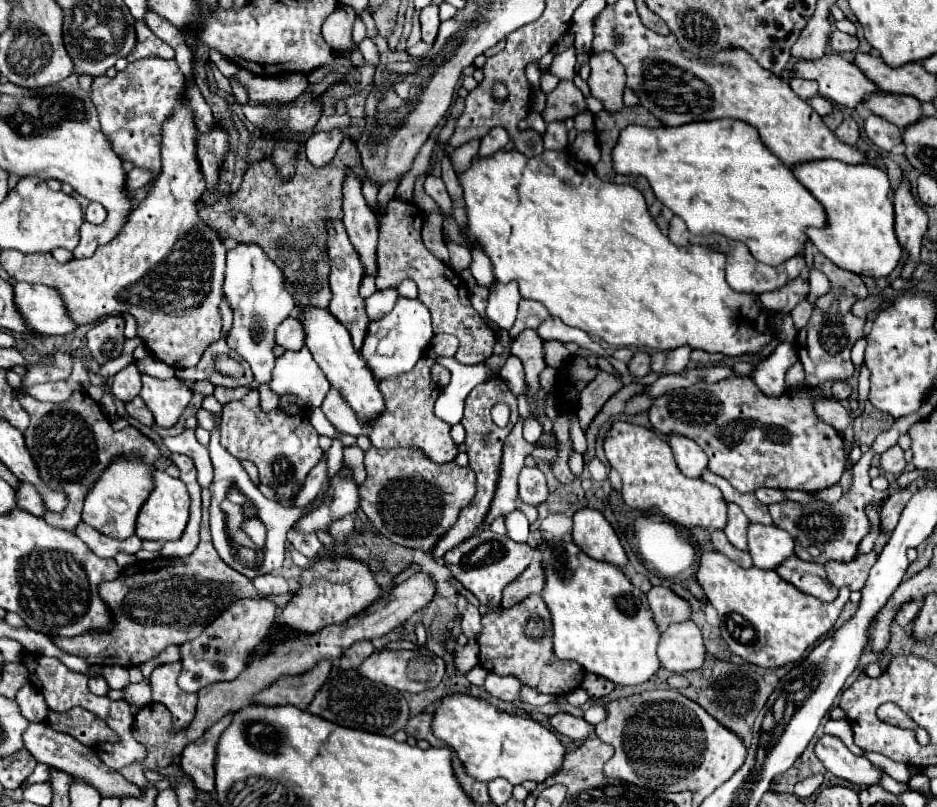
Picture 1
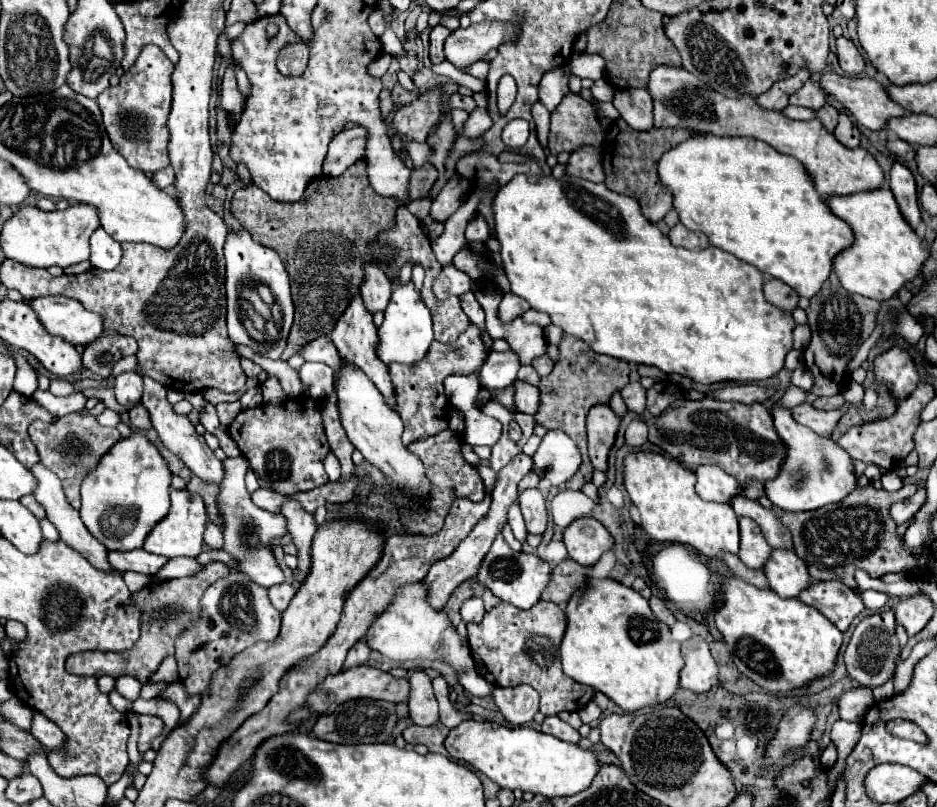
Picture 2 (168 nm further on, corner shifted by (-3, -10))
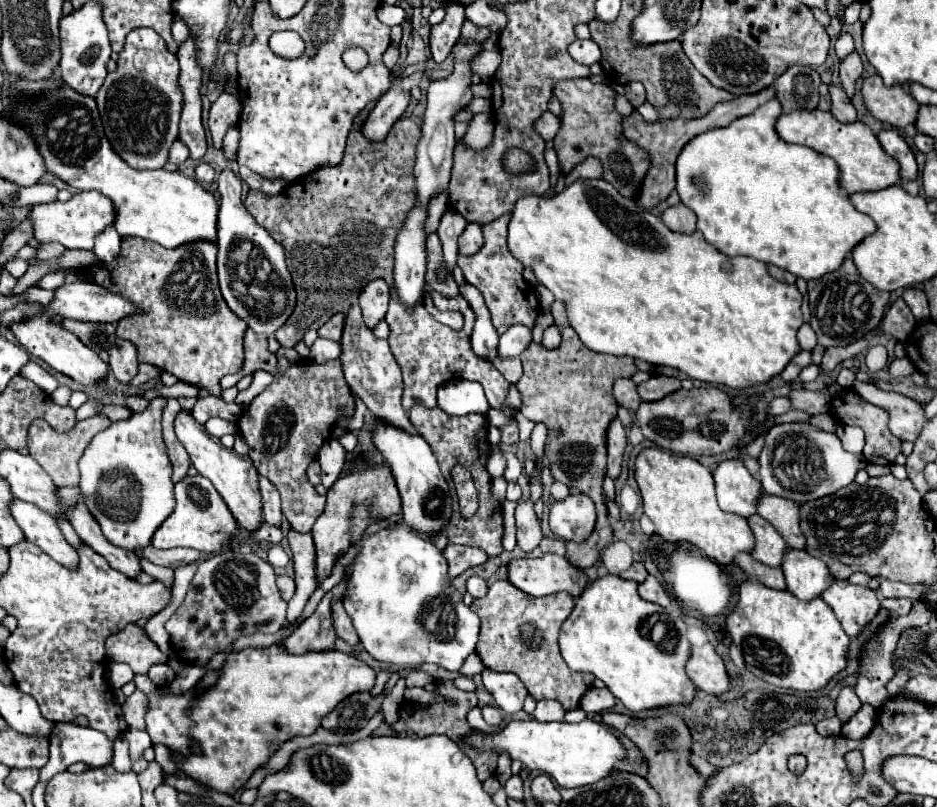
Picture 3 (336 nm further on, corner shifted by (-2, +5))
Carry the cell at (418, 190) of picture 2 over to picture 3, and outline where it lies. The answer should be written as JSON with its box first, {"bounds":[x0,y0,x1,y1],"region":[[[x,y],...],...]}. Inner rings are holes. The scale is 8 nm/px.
{"bounds":[243,119,421,347],"region":[[[401,119],[383,141],[369,141],[359,129],[353,129],[347,139],[343,161],[335,167],[323,167],[311,173],[311,179],[303,185],[293,183],[279,195],[265,195],[261,191],[249,191],[243,205],[253,219],[283,245],[287,257],[287,269],[291,271],[297,307],[285,325],[275,333],[281,347],[293,347],[303,339],[305,331],[319,329],[329,317],[345,313],[357,303],[359,293],[373,279],[383,279],[393,285],[393,245],[395,235],[401,231],[405,213],[413,207],[413,161],[415,147],[421,137],[419,125],[413,119]]]}

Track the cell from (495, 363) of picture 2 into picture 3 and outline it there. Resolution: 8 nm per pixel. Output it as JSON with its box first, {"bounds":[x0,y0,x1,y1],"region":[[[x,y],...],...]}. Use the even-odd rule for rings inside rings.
{"bounds":[499,325,531,357],"region":[[[515,325],[509,327],[501,339],[499,339],[499,355],[505,357],[519,357],[519,353],[523,353],[529,343],[531,343],[531,329],[525,325]]]}

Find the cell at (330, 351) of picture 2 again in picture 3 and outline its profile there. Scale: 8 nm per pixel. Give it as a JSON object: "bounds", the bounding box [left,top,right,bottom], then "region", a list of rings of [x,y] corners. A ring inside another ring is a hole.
{"bounds":[319,315,345,341],"region":[[[333,315],[333,317],[319,329],[319,337],[339,341],[339,339],[341,339],[341,333],[343,333],[343,325],[345,325],[345,315]]]}

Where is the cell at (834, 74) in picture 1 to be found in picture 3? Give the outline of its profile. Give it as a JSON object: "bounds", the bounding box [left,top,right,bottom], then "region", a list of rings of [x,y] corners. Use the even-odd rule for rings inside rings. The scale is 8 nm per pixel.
{"bounds":[863,75,919,129],"region":[[[873,75],[863,81],[863,99],[873,117],[879,121],[905,129],[909,125],[915,125],[919,103],[911,97],[911,93],[901,89],[887,89],[879,75]]]}

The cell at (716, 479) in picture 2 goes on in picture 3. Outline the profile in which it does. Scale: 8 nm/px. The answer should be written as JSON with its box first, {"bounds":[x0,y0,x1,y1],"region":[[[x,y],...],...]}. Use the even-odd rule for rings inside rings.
{"bounds":[713,461,763,519],"region":[[[723,461],[713,471],[717,501],[723,511],[737,513],[745,519],[757,513],[757,501],[763,493],[761,483],[747,471],[743,461]]]}

